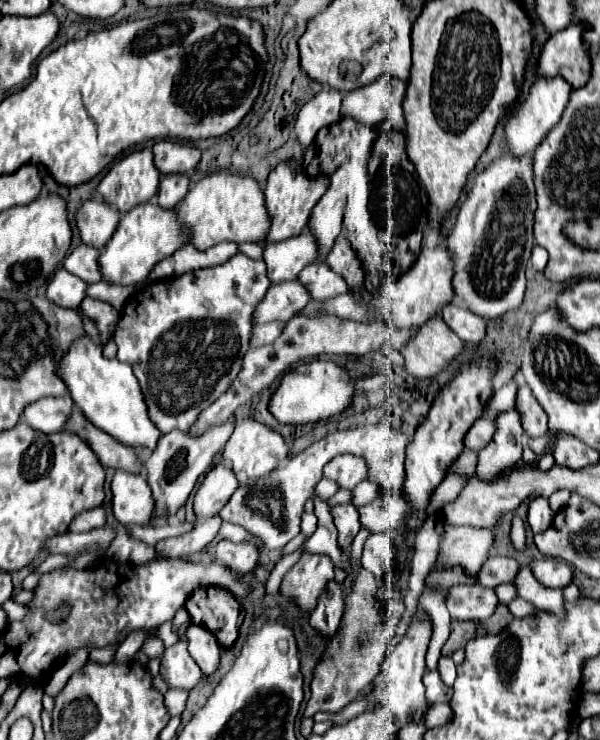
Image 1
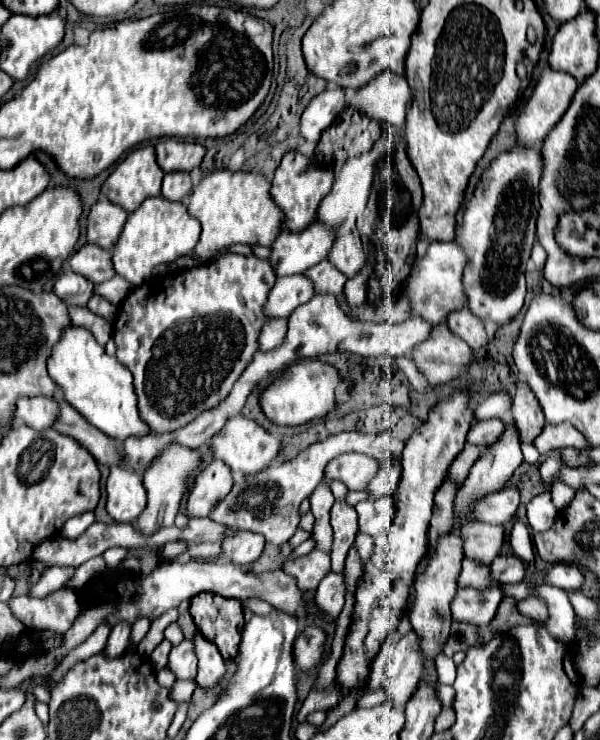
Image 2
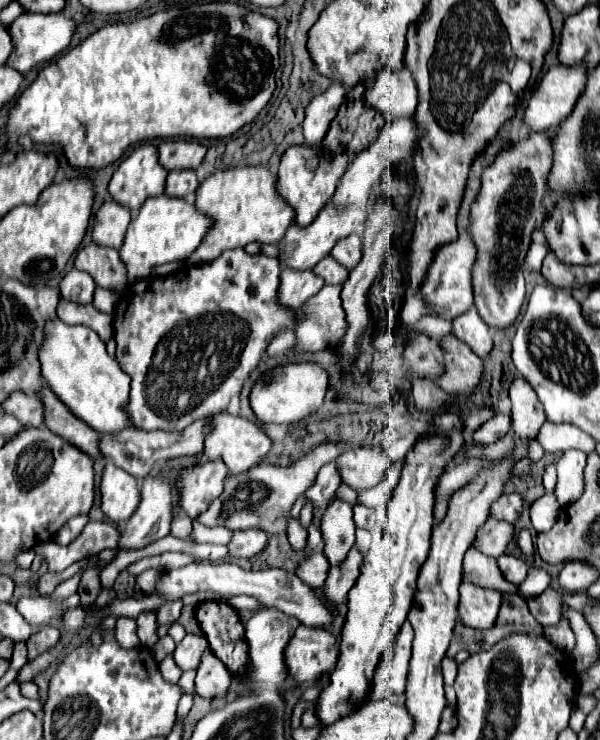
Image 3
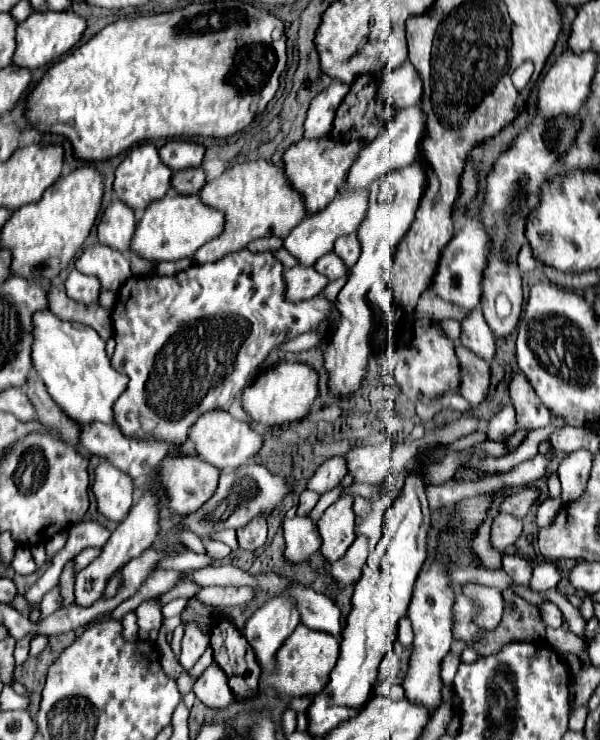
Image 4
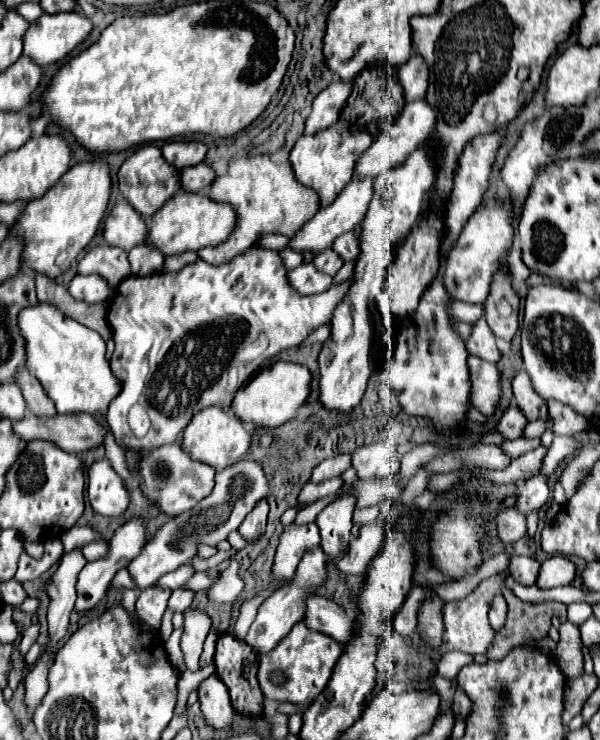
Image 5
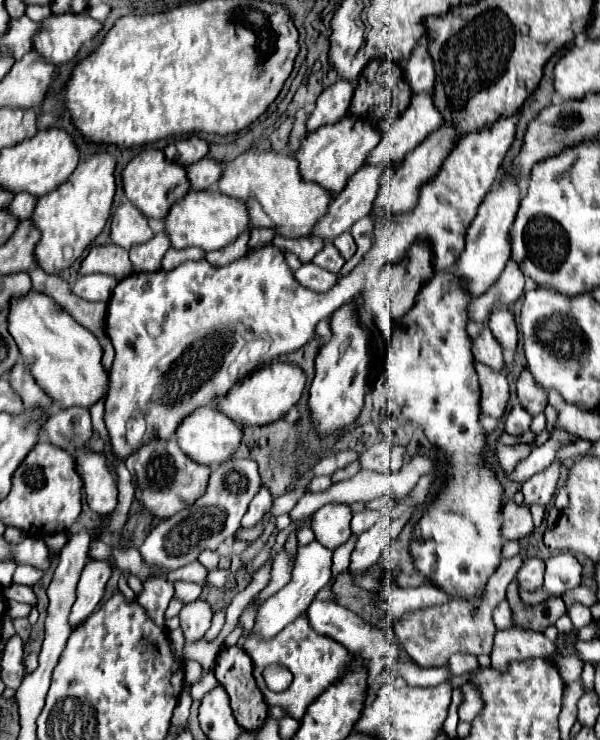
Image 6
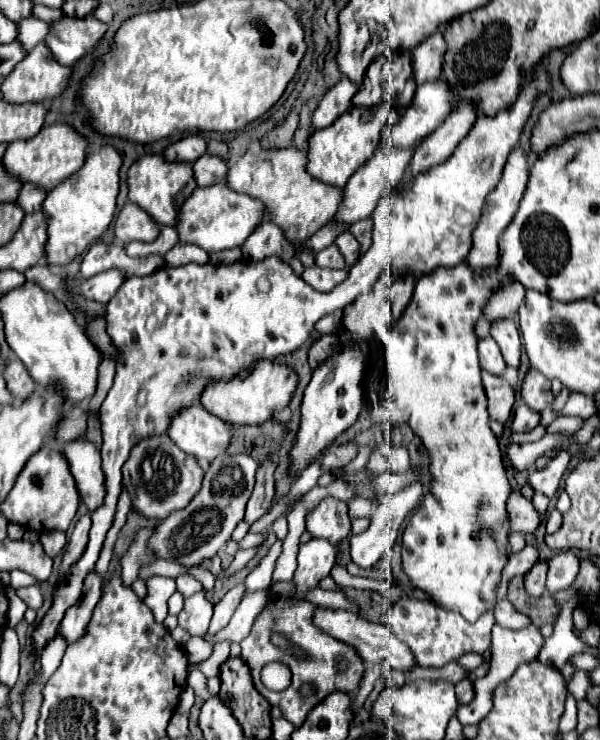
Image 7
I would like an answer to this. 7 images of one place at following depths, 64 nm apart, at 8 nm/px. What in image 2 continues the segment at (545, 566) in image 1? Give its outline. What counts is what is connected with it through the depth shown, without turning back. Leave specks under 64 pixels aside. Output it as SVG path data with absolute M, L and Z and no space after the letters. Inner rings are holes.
M550 564L550 568L544 572L542 580L550 586L558 586L564 590L580 588L584 582L578 566L574 566L574 564Z

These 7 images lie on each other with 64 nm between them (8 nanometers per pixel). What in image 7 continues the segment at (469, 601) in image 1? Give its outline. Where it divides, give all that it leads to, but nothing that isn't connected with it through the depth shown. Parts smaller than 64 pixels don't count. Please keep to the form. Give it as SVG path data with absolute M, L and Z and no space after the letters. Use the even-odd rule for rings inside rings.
M502 600L502 602L496 604L496 608L494 608L494 616L496 616L496 624L500 624L502 628L520 630L520 628L524 628L524 626L530 626L528 616L516 612L508 600Z

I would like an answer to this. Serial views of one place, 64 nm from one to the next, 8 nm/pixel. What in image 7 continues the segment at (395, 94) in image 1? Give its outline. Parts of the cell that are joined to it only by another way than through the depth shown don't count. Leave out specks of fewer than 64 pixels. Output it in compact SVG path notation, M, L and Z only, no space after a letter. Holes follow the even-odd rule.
M434 32L412 50L412 74L416 84L424 84L428 80L440 78L444 52L446 52L446 44L442 32Z

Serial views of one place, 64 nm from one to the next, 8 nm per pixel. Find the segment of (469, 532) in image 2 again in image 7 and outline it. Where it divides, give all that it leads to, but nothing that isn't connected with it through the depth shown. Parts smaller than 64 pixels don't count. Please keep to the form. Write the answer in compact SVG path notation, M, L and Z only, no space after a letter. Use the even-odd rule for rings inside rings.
M512 492L508 498L508 518L510 518L510 534L512 532L534 532L540 524L540 518L530 500L522 498L520 492Z

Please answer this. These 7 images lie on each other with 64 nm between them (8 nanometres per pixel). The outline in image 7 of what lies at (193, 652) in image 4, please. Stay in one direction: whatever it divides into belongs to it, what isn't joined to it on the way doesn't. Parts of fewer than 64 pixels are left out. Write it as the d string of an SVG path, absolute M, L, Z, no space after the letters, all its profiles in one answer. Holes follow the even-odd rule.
M204 592L186 598L182 612L178 614L178 626L188 630L190 636L204 636L212 618L212 602L206 600ZM194 664L188 666L188 686L194 688L196 696L200 696L200 698L210 698L208 690L206 690L206 676L204 676Z

